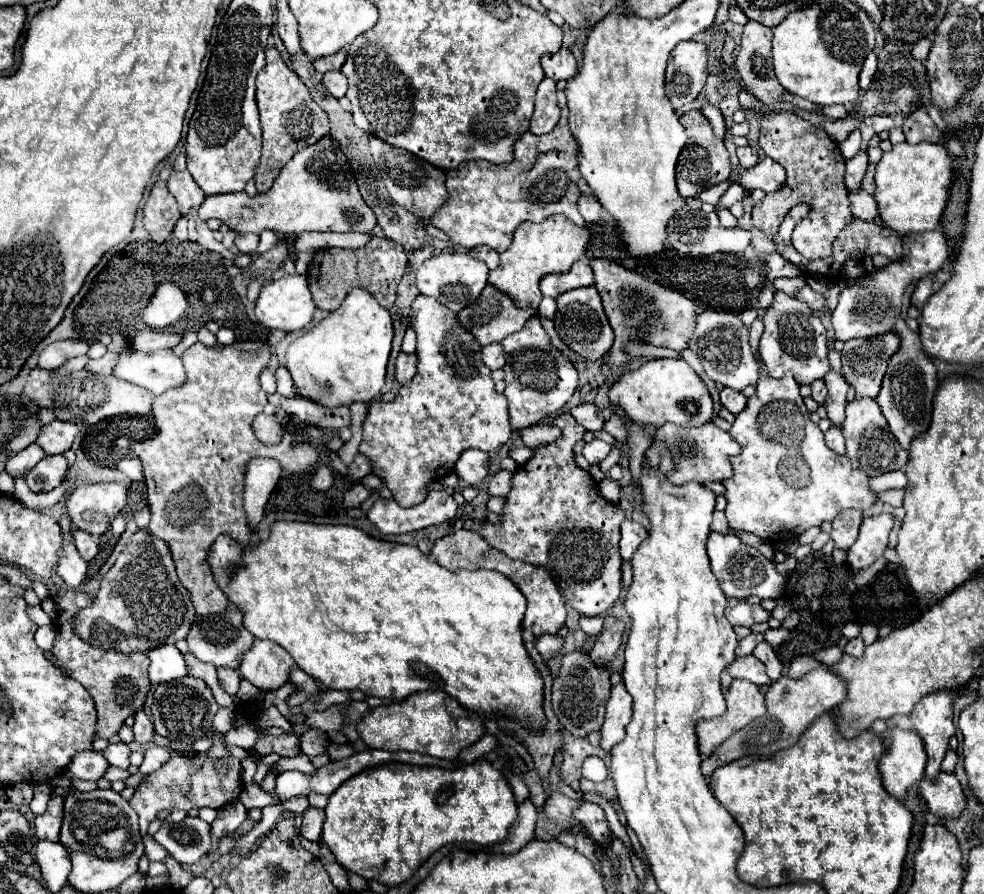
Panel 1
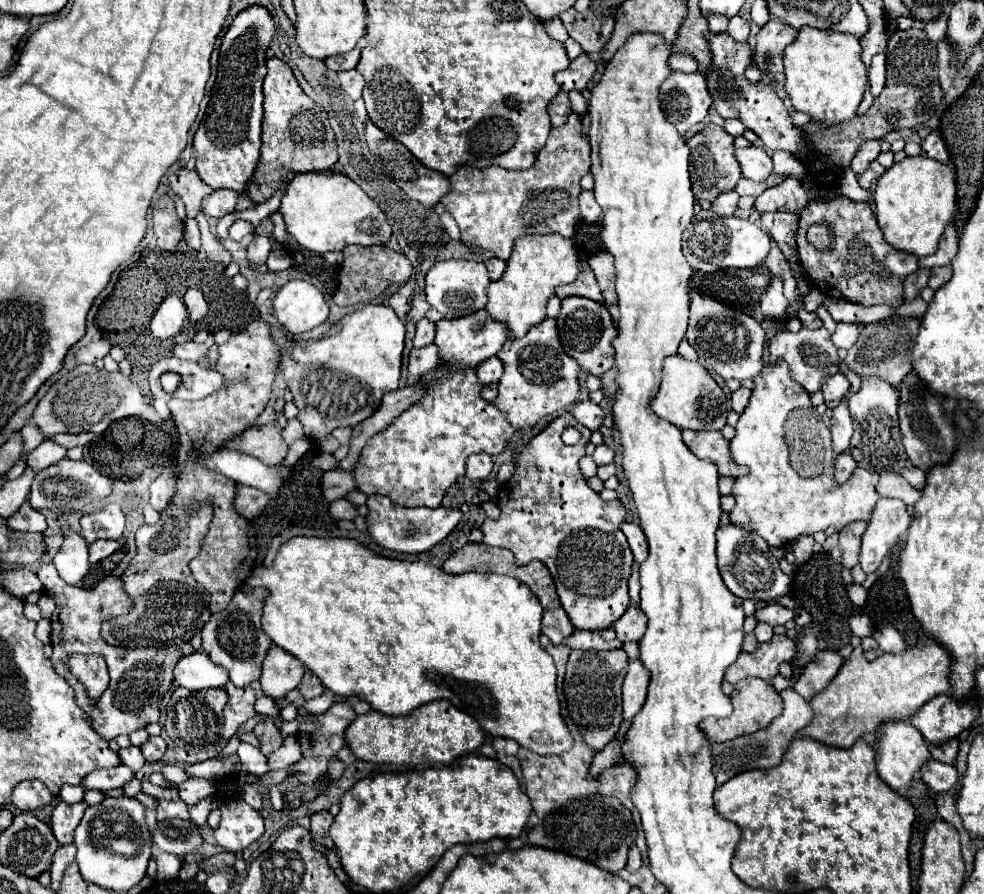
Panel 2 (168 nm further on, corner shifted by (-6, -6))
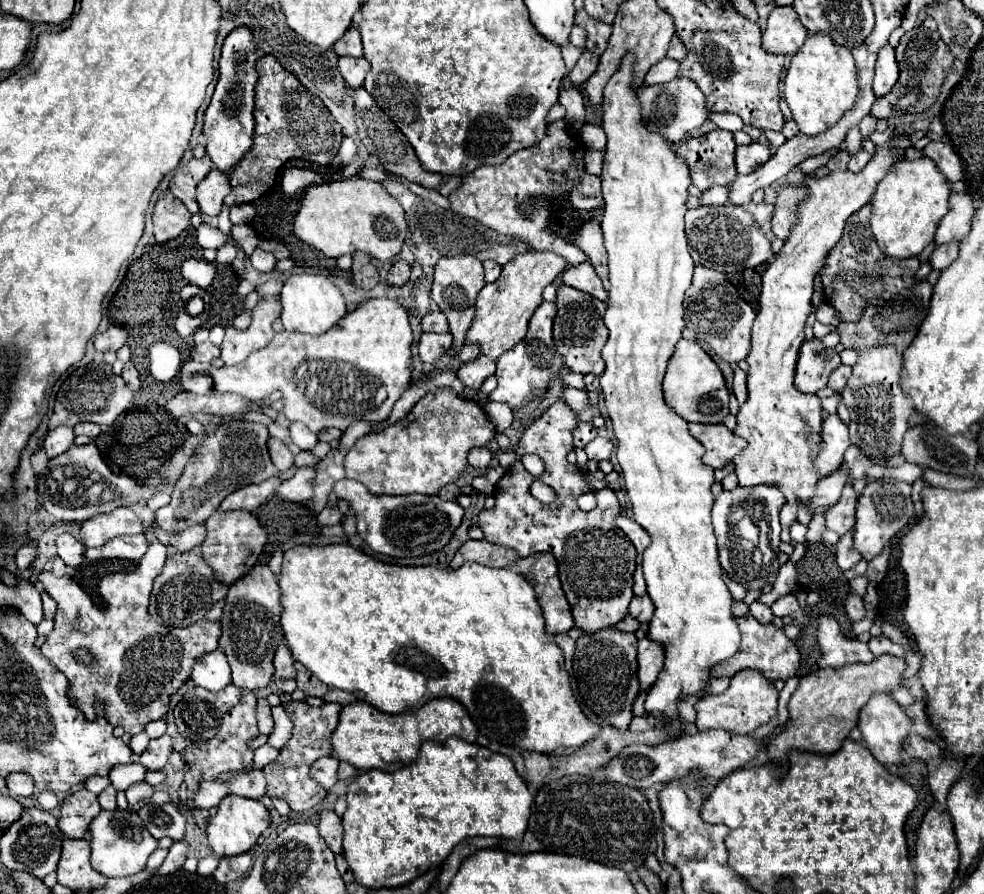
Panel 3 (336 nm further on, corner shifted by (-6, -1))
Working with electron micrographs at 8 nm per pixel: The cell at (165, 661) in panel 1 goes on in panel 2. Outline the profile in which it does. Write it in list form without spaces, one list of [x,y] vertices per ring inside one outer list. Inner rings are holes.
[[[196,652],[192,656],[180,658],[174,668],[174,686],[184,686],[188,690],[208,690],[208,688],[222,688],[226,686],[228,672],[222,666],[210,662],[208,654]]]

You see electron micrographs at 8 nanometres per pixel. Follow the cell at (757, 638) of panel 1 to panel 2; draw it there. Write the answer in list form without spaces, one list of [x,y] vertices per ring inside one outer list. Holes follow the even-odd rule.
[[[758,622],[756,628],[754,628],[754,636],[756,636],[756,640],[758,640],[760,644],[762,644],[762,642],[768,642],[768,640],[772,638],[772,634],[774,634],[774,628],[768,626],[768,624]]]

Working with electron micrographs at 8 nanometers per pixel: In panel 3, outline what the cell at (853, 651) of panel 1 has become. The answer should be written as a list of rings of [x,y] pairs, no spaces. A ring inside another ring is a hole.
[[[872,637],[872,639],[868,641],[868,647],[870,647],[870,651],[872,651],[876,657],[880,657],[880,655],[884,655],[884,653],[904,657],[904,649],[902,649],[900,645],[896,645],[896,643],[892,643],[888,637]]]

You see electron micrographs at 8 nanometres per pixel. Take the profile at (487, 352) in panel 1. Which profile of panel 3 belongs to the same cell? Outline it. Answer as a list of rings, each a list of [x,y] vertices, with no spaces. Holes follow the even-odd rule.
[[[480,355],[478,359],[470,361],[468,365],[462,365],[458,369],[458,379],[462,381],[462,385],[472,387],[472,389],[480,389],[482,383],[486,381],[486,377],[496,373],[496,363],[490,357]]]

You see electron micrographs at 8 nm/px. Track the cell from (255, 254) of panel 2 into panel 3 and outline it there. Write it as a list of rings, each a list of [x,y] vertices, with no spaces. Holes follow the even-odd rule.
[[[256,247],[256,249],[254,249],[254,253],[250,255],[250,263],[252,263],[252,267],[254,267],[254,269],[268,273],[268,271],[274,271],[276,259],[274,259],[274,255],[272,255],[272,253],[268,253],[268,251],[264,251],[264,249]]]

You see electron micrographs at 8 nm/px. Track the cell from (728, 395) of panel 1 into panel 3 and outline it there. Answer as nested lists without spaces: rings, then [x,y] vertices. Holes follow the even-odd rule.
[[[736,369],[734,373],[734,395],[740,405],[746,401],[746,373],[742,369]]]

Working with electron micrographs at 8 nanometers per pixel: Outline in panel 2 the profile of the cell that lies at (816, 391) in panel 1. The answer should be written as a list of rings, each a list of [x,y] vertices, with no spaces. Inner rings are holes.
[[[838,372],[838,374],[830,376],[830,378],[824,378],[820,390],[822,390],[826,402],[842,400],[850,392],[850,382],[848,382],[848,378],[842,372]]]

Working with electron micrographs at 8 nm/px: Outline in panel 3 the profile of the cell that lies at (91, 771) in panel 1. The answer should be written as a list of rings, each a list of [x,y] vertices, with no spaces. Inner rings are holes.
[[[128,763],[128,765],[116,765],[110,769],[108,779],[116,791],[126,791],[132,783],[142,781],[146,775],[144,765],[140,763]]]

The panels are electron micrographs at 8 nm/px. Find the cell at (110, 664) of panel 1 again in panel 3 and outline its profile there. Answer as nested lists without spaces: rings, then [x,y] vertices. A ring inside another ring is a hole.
[[[146,531],[146,539],[148,551],[136,567],[128,573],[106,575],[100,581],[96,601],[68,575],[56,577],[52,571],[42,571],[38,575],[38,581],[58,603],[54,629],[40,647],[42,655],[66,675],[72,687],[70,695],[76,699],[76,705],[88,721],[96,719],[94,701],[100,699],[106,703],[106,721],[110,725],[124,727],[130,735],[140,733],[146,723],[166,715],[170,695],[190,679],[196,657],[216,649],[220,637],[220,625],[208,623],[206,619],[182,629],[168,629],[166,625],[156,625],[156,621],[148,617],[152,581],[160,575],[166,561],[166,547],[152,531]],[[80,647],[92,651],[96,659],[94,667],[84,667],[72,659],[72,651]]]

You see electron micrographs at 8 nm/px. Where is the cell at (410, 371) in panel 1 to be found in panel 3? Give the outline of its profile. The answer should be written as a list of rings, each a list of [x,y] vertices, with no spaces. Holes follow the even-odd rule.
[[[424,333],[418,341],[418,353],[422,363],[434,363],[452,343],[452,333]]]

